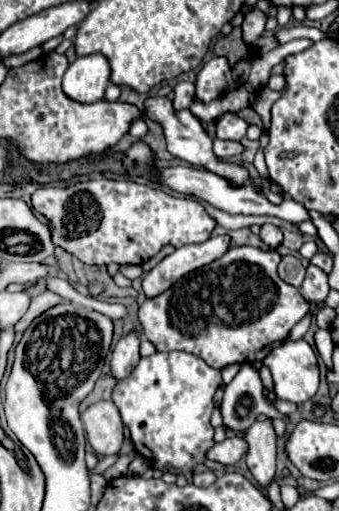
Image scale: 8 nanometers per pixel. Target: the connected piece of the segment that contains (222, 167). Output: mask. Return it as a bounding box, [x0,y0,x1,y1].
[143,95,249,185]

